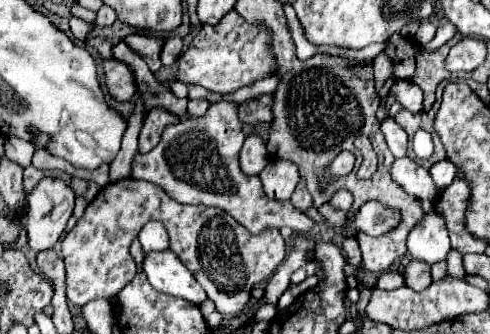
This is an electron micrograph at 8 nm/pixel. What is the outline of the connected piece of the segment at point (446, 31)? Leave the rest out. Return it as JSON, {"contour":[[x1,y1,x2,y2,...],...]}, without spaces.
{"contour":[[441,23,441,25,437,27,437,35,435,35,435,39,433,39,431,43,427,43,425,47,427,47,427,49,437,49,439,45,447,43,455,33,457,33,457,27,455,27,455,25,451,25,451,23]]}

